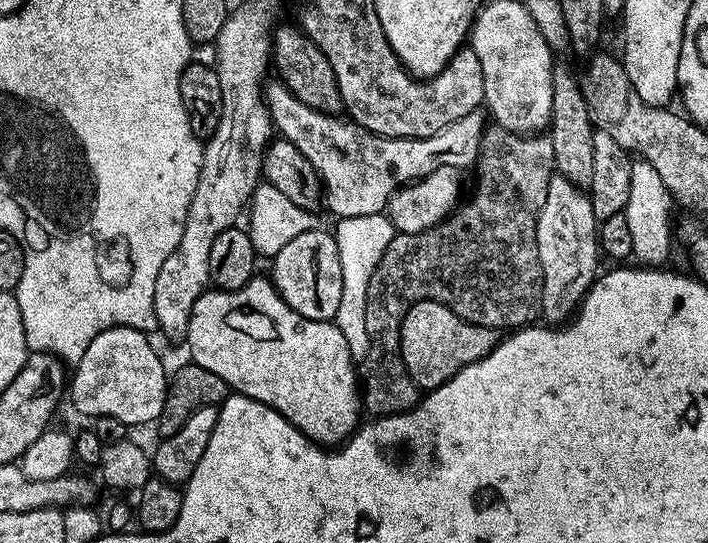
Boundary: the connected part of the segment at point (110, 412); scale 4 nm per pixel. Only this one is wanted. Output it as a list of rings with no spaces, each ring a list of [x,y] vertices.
[[[136,328],[102,330],[70,376],[72,404],[84,416],[118,418],[126,425],[159,421],[168,393],[169,373],[149,337]]]

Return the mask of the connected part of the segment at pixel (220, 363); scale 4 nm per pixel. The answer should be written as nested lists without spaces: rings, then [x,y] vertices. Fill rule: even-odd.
[[[253,278],[249,280],[246,286],[242,286],[236,292],[206,290],[198,298],[198,302],[194,302],[194,310],[188,323],[188,335],[186,337],[188,352],[192,355],[189,356],[191,363],[202,366],[206,370],[211,370],[214,374],[218,374],[218,378],[222,378],[222,382],[226,382],[233,393],[241,396],[249,396],[251,400],[257,400],[266,406],[270,406],[278,414],[282,414],[282,418],[286,418],[299,432],[304,433],[312,443],[321,446],[339,446],[356,431],[362,420],[362,401],[358,387],[358,368],[350,354],[350,346],[346,346],[346,338],[342,334],[342,330],[336,327],[335,323],[327,320],[302,318],[302,314],[298,314],[294,310],[290,310],[290,306],[286,306],[286,302],[280,297],[275,286],[272,285],[271,279],[260,279]]]

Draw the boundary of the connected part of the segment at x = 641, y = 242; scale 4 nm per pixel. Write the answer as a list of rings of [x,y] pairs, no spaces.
[[[636,158],[631,161],[630,196],[623,210],[626,223],[630,226],[630,235],[634,242],[631,259],[637,265],[659,268],[667,265],[668,255],[672,252],[672,203],[674,197],[666,182],[658,178],[658,170],[650,162]]]

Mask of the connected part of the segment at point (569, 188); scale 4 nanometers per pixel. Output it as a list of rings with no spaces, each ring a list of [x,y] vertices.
[[[553,174],[548,183],[546,202],[542,205],[542,214],[538,214],[536,223],[536,241],[538,242],[538,262],[542,270],[542,306],[540,311],[549,325],[560,326],[579,309],[584,301],[584,293],[597,279],[596,256],[598,257],[598,221],[591,208],[591,198],[577,185],[571,184],[564,176]]]

